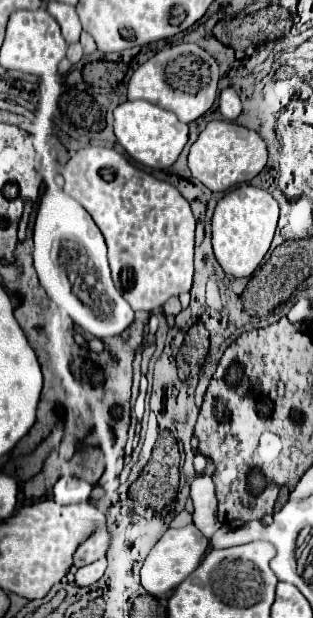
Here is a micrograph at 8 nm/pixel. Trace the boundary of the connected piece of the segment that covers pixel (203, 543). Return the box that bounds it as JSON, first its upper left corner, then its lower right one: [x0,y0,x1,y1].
[141,525,209,597]

